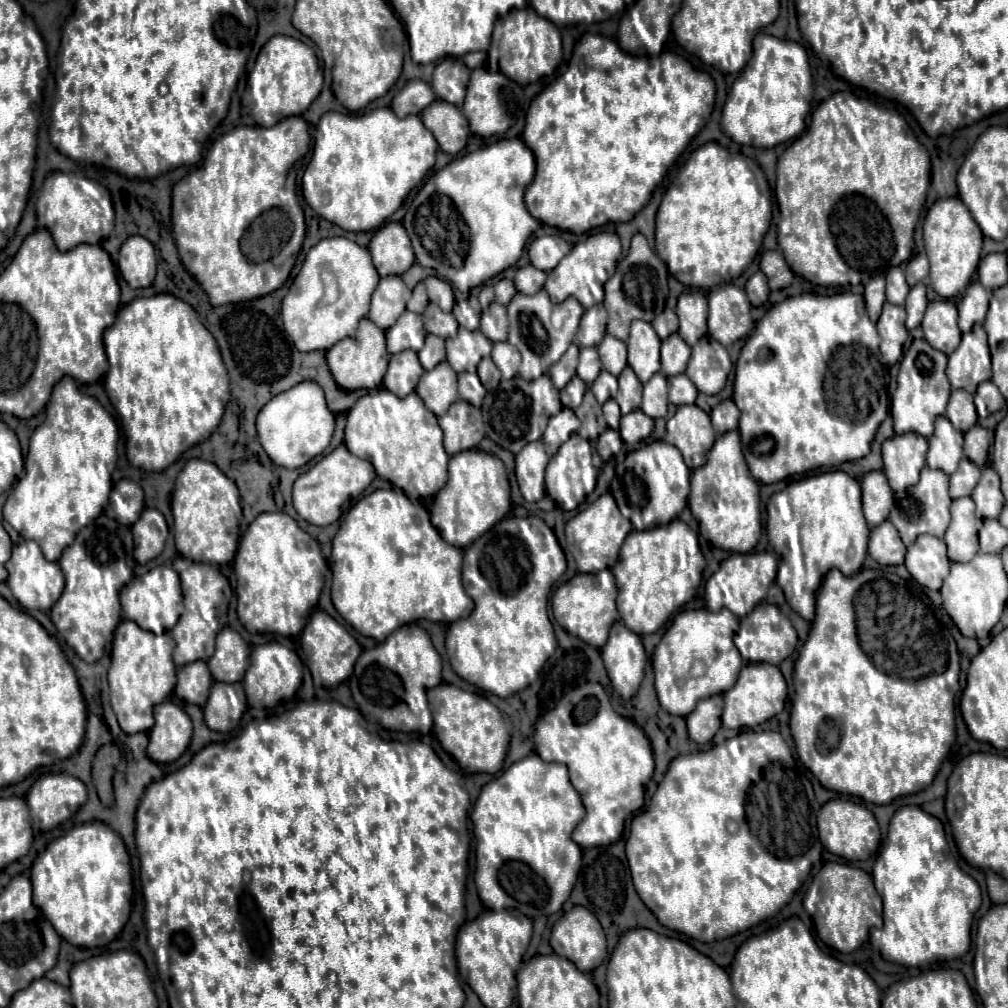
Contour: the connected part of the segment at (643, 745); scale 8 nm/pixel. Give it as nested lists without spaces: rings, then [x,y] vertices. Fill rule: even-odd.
[[[585,683],[571,689],[569,697],[565,693],[553,709],[539,715],[533,727],[533,741],[543,761],[565,763],[569,767],[571,783],[587,809],[587,815],[573,831],[573,841],[583,849],[615,843],[625,829],[625,819],[643,807],[645,785],[655,769],[651,743],[643,729],[613,711],[601,683]],[[585,695],[597,697],[599,709],[589,723],[575,725],[571,711]]]

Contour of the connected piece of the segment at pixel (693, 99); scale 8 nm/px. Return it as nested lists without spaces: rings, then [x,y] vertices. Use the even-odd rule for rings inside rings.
[[[585,33],[575,45],[567,73],[543,89],[527,111],[521,137],[537,163],[535,177],[525,191],[529,213],[545,225],[571,233],[585,233],[607,221],[631,221],[647,205],[653,189],[661,183],[679,153],[705,127],[713,111],[713,101],[715,83],[711,75],[697,71],[683,57],[679,59],[673,53],[635,57],[619,51],[617,41],[609,37]]]

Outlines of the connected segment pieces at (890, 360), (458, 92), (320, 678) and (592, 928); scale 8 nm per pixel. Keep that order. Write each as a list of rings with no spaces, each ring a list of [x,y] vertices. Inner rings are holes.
[[[885,303],[883,313],[877,321],[877,329],[881,335],[881,355],[887,365],[895,365],[903,355],[903,343],[909,337],[905,329],[905,311],[899,305]]]
[[[445,57],[439,61],[431,79],[431,87],[437,99],[461,107],[465,99],[465,87],[469,83],[469,73],[471,71],[461,57]]]
[[[317,609],[305,625],[301,633],[301,647],[307,655],[307,665],[313,682],[318,687],[335,687],[345,681],[351,675],[353,665],[361,653],[361,645],[347,633],[347,629],[321,609]]]
[[[575,905],[569,913],[565,913],[551,929],[551,937],[549,937],[549,943],[553,947],[553,951],[565,959],[569,959],[571,963],[575,963],[575,967],[583,973],[591,973],[595,967],[601,965],[601,961],[605,959],[607,955],[607,943],[605,943],[605,931],[603,927],[599,925],[597,917],[581,907],[581,905]]]

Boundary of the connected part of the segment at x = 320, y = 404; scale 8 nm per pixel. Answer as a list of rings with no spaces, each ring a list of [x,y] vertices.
[[[303,381],[289,391],[273,397],[257,415],[257,433],[265,453],[273,463],[297,469],[309,463],[313,457],[321,455],[331,443],[335,427],[335,415],[327,409],[323,389],[313,381]]]

